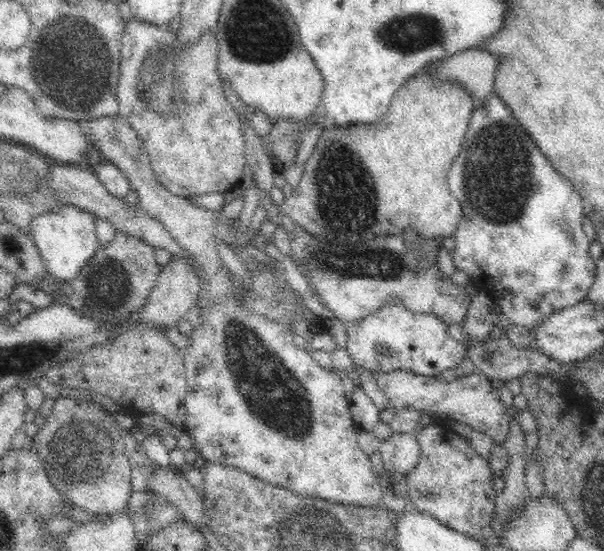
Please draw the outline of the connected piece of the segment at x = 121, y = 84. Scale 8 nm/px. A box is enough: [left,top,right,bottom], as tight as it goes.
[116,17,246,197]

